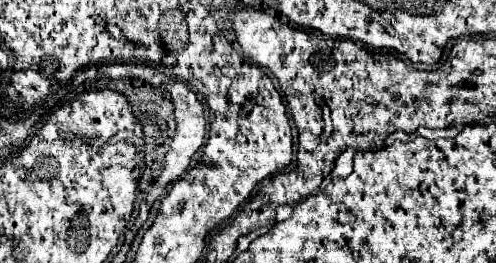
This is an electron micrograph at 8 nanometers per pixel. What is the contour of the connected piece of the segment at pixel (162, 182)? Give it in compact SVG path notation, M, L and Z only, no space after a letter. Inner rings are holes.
M176 82L168 88L170 96L172 96L172 102L174 102L174 116L176 116L176 134L174 134L174 140L170 144L170 152L167 152L165 156L165 167L162 170L161 175L151 184L146 200L150 205L163 194L165 188L172 182L179 179L190 164L190 158L192 154L204 144L204 132L206 132L206 120L204 120L204 108L202 104L198 102L198 98L194 102L188 100L188 96L196 96L192 90L186 88L186 84L182 82Z

